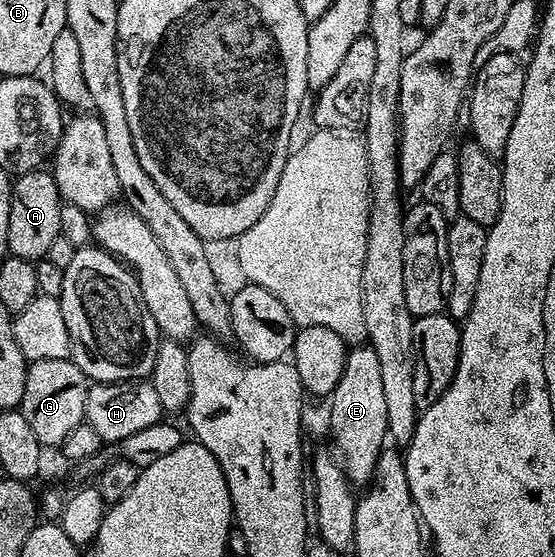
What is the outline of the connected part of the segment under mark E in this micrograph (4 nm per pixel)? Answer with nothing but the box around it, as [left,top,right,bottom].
[329,345,388,484]

